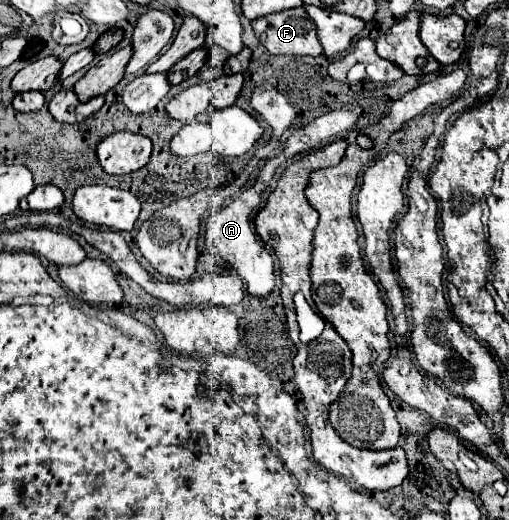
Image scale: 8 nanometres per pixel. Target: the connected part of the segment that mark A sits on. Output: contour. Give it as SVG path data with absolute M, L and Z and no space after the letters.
M300 152L282 153L280 157L274 157L266 160L264 167L256 180L255 187L251 187L249 191L245 191L241 197L237 197L231 205L227 205L225 209L213 213L208 217L206 222L206 237L217 247L217 252L239 275L241 279L247 281L247 291L253 297L267 297L273 287L275 287L275 273L273 273L273 257L269 255L269 251L265 249L265 243L261 241L261 237L255 231L253 219L259 213L261 205L263 205L263 191L267 189L271 179L273 178L277 168L280 166L284 158L294 156Z

